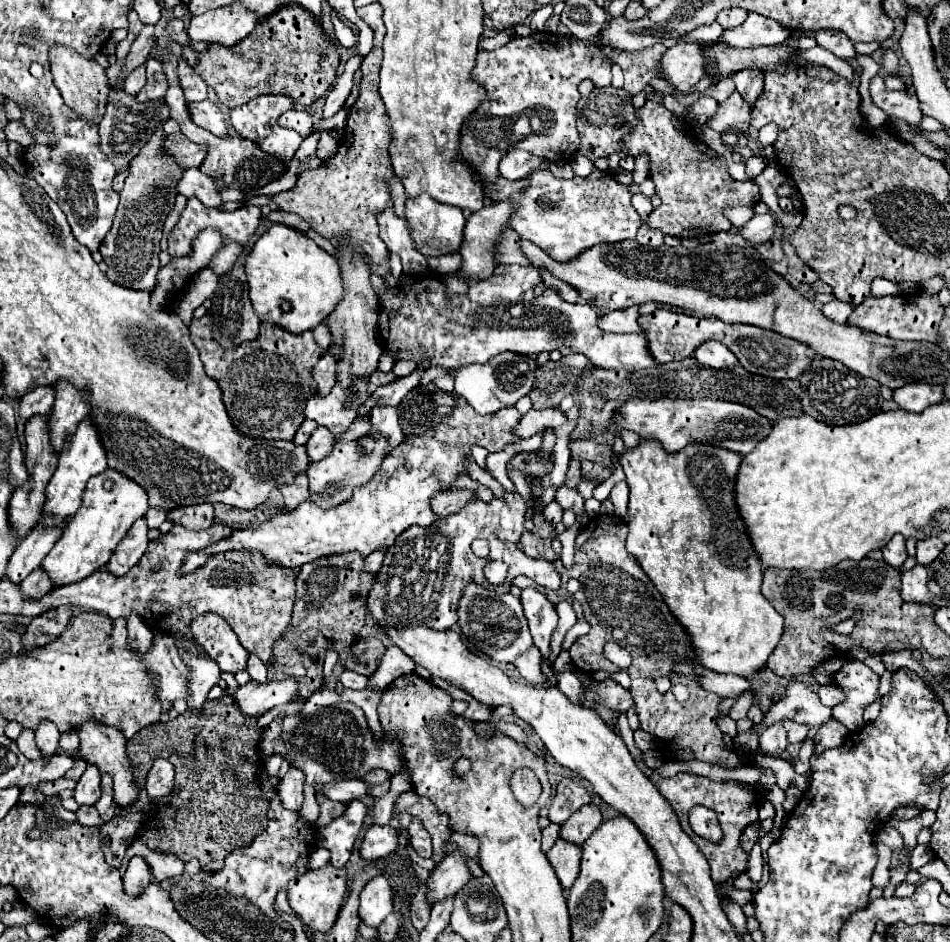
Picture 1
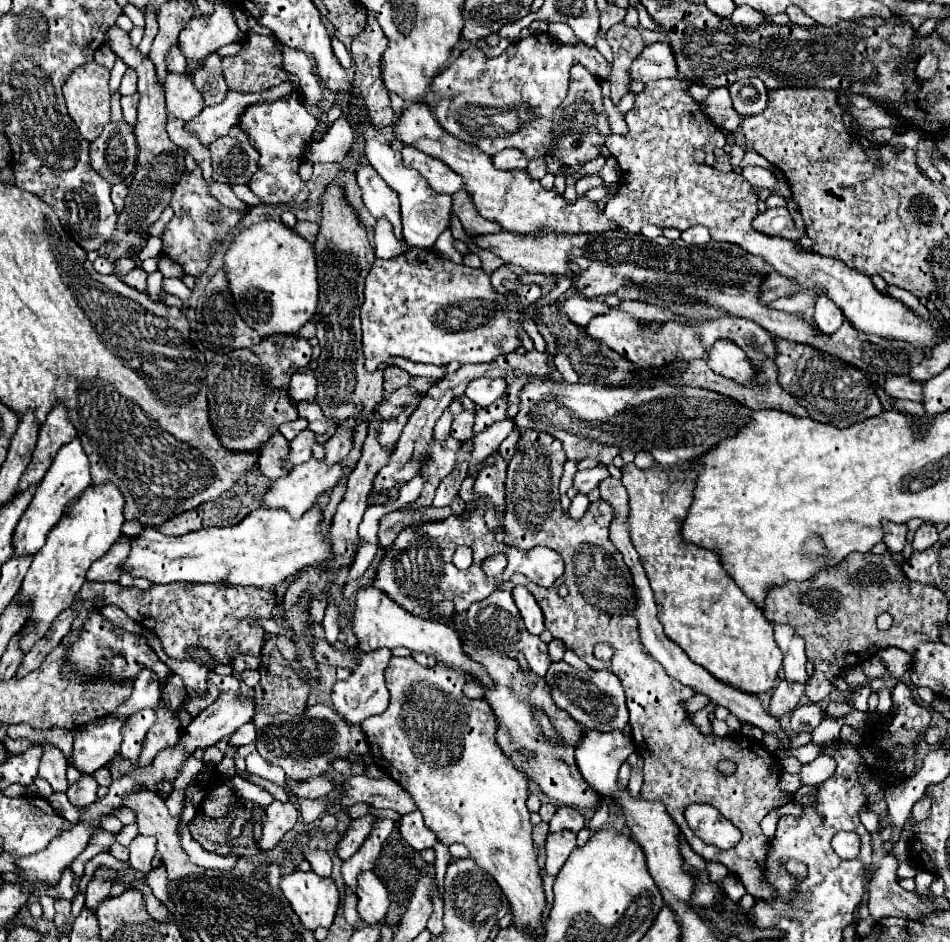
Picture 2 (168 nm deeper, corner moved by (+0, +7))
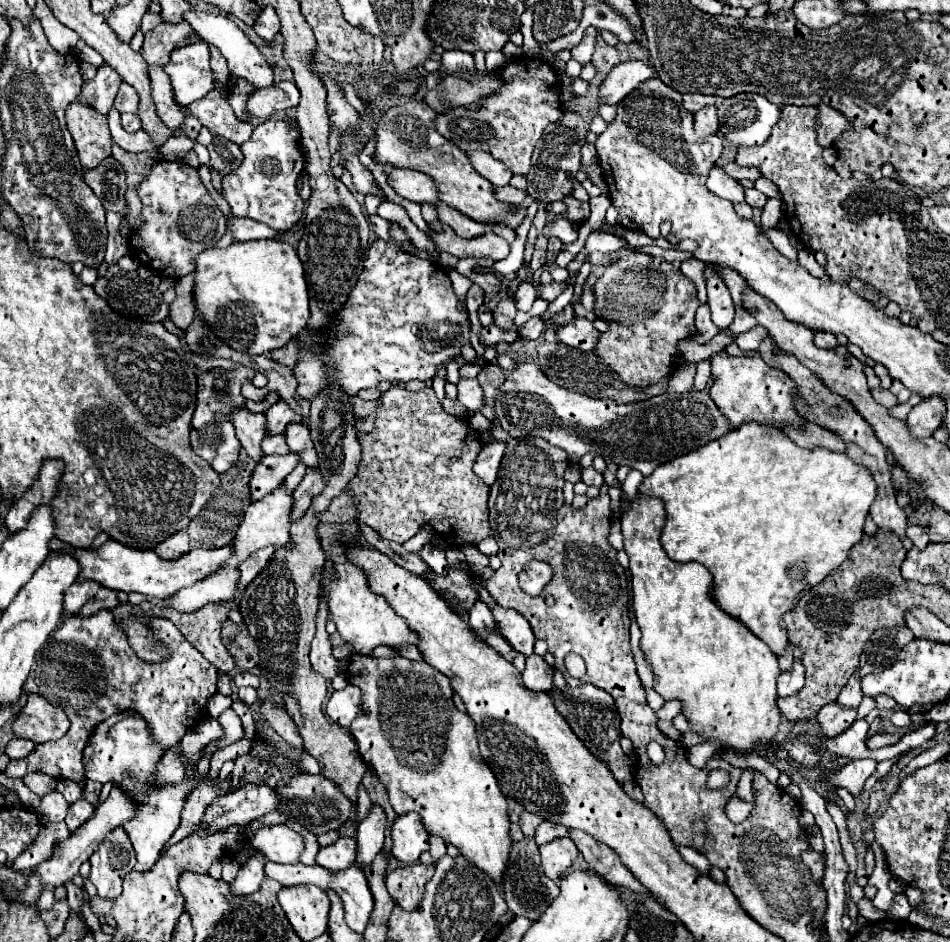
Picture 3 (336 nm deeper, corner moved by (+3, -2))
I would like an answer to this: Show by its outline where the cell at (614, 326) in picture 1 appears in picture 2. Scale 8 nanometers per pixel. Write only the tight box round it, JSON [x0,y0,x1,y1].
[561,295,611,327]

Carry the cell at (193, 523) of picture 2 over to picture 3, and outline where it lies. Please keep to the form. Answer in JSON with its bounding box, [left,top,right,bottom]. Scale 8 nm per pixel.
[154,530,190,560]

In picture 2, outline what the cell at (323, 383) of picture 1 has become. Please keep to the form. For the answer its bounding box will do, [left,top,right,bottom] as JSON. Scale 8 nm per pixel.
[289,369,317,403]

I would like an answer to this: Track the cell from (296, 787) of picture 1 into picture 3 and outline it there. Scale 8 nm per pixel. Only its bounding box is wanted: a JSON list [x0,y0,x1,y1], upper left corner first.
[230,852,264,896]

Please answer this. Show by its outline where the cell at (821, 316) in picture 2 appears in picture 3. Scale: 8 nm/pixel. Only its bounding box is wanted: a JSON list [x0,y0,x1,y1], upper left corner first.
[814,332,838,350]

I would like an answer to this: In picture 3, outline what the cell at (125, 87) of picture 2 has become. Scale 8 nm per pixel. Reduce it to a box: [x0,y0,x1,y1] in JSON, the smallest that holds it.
[114,82,138,114]

